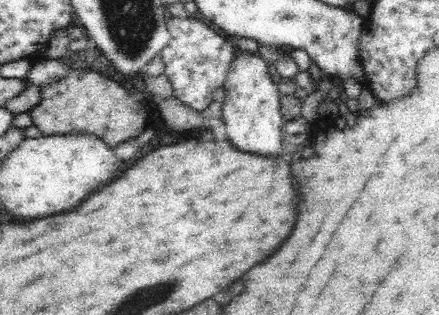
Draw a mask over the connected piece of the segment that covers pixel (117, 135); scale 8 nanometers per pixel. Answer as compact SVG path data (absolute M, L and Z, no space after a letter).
M72 69L64 79L50 85L40 85L42 101L28 114L42 135L70 135L91 133L109 147L137 138L148 127L150 111L146 103L134 101L131 93L104 73L93 70Z

